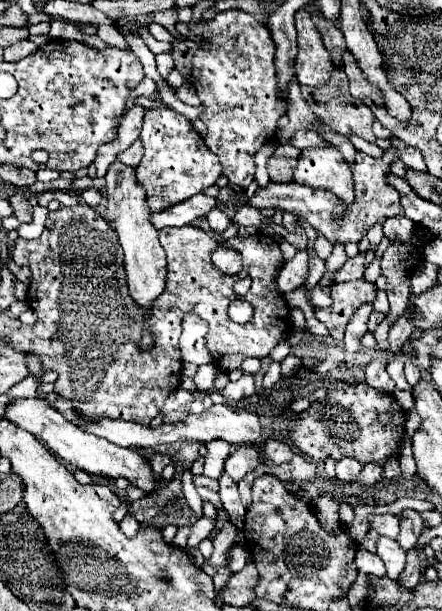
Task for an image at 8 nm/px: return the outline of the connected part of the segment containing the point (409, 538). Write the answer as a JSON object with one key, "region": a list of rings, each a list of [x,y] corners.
{"region":[[[405,509],[403,511],[403,521],[401,521],[401,531],[399,531],[399,545],[403,547],[403,551],[409,551],[417,545],[417,537],[421,535],[421,523],[417,521],[417,511],[413,509]]]}

